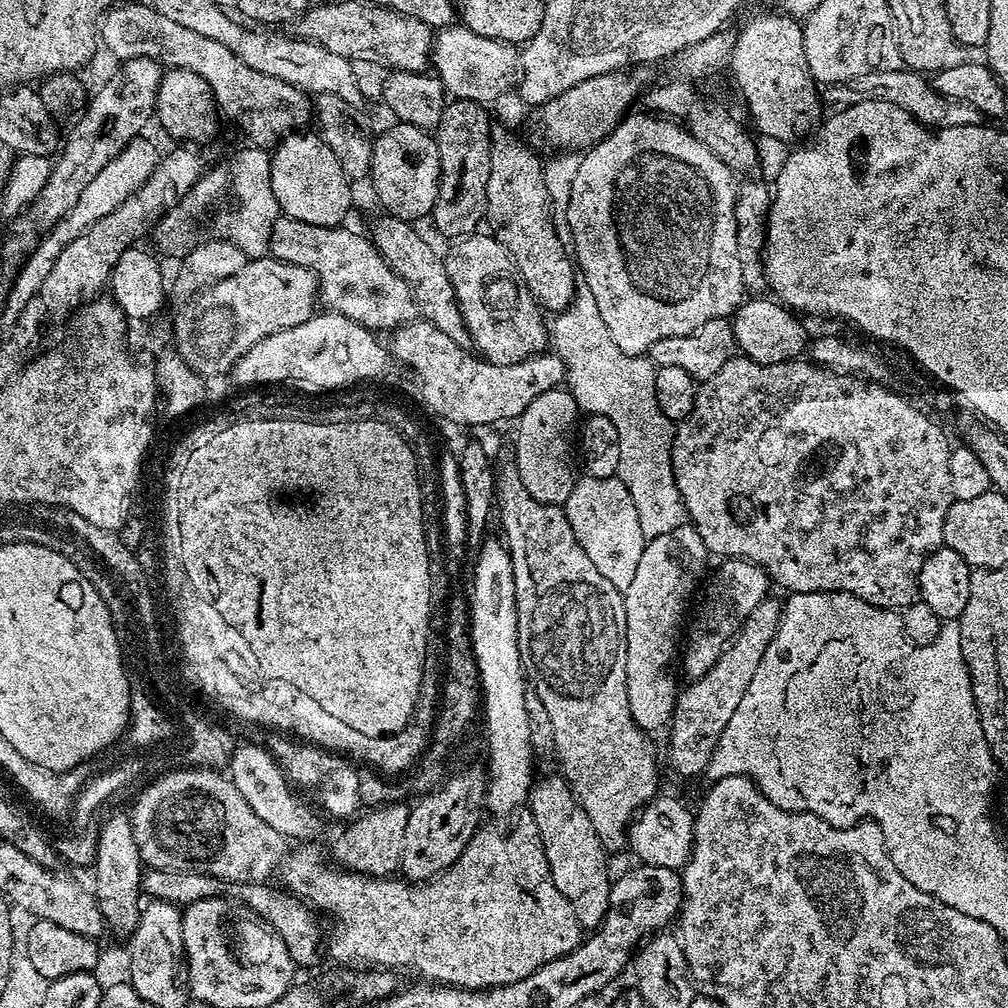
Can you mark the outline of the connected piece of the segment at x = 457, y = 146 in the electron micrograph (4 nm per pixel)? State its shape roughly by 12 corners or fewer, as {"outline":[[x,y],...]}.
{"outline":[[445,103],[430,213],[450,240],[488,210],[493,125],[479,103]]}

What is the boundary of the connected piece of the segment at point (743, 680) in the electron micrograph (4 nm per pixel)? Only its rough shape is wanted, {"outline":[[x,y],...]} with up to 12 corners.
{"outline":[[782,604],[746,614],[718,662],[677,695],[668,768],[711,765],[776,639]]}

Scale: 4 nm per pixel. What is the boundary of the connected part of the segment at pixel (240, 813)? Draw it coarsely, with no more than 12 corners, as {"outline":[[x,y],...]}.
{"outline":[[223,771],[149,779],[148,868],[258,884],[286,839]]}

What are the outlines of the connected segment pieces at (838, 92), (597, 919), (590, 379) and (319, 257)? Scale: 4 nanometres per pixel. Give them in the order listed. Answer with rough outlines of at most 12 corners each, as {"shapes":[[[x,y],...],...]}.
{"shapes":[[[871,72],[832,86],[836,106],[881,100],[933,130],[981,123],[974,106],[941,96],[921,73]],[[563,775],[530,793],[558,894],[581,929],[608,909],[606,849]],[[577,283],[550,344],[584,414],[618,432],[646,538],[685,523],[656,365],[618,350]],[[278,219],[268,251],[363,328],[413,319],[412,288],[367,235]]]}

